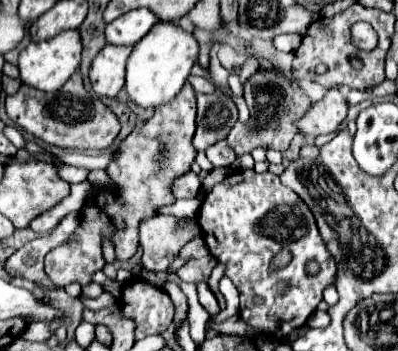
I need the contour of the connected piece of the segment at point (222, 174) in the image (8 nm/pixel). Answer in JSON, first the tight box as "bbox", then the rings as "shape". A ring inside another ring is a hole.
{"bbox":[202,167,230,197],"shape":[[[222,167],[222,169],[214,169],[214,171],[210,171],[204,179],[202,179],[202,185],[204,185],[204,197],[212,191],[212,187],[214,185],[218,185],[218,183],[222,183],[224,179],[226,179],[226,175],[230,173],[230,169],[228,167]]]}

